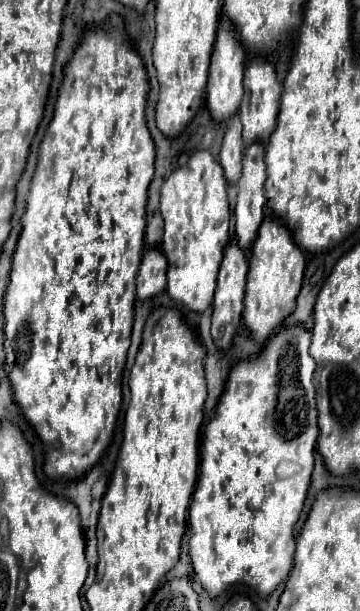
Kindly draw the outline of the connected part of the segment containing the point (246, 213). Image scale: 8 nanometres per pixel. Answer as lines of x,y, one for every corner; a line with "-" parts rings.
255,141
245,149
243,157
243,175
237,183
237,207
235,207
235,231
237,243
243,251
251,247
257,237
257,231
263,221
265,207
265,151
263,143

